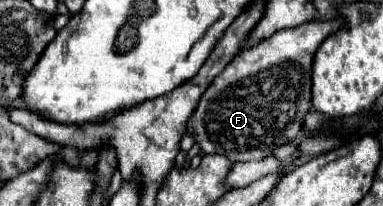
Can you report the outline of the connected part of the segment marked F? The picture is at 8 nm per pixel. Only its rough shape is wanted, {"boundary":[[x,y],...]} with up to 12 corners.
{"boundary":[[340,20],[240,52],[188,130],[206,154],[262,160],[300,136],[312,58]]}

